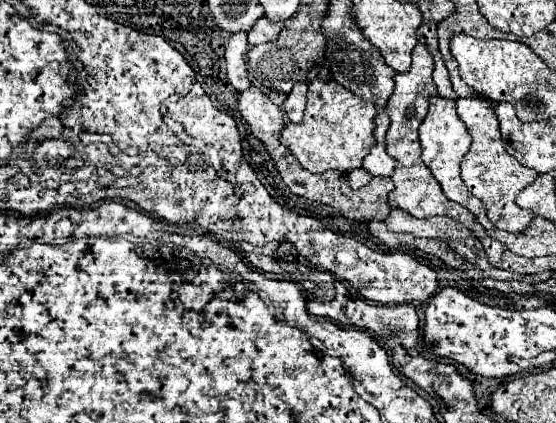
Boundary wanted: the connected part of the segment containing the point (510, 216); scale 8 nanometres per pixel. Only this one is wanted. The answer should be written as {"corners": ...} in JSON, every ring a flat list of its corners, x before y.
{"corners":[[458,99,456,101,458,115,466,123,466,129,472,135,472,145,470,151,464,155,461,163,461,178,464,181,468,191,484,201,488,219,496,225,496,229,504,229,510,233,522,233,530,221,534,219,532,211,520,209,514,199,516,195,532,183,538,173,534,169,528,169,520,165,512,155,506,153,502,139,500,139,500,129,494,113,494,105,486,99]]}

